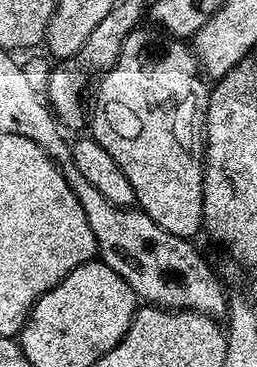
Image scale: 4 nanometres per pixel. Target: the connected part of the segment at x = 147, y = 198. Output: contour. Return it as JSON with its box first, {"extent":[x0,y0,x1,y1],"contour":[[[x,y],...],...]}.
{"extent":[89,26,209,238],"contour":[[[140,26],[124,38],[121,54],[114,66],[98,77],[99,85],[95,88],[95,101],[92,104],[90,101],[89,104],[90,139],[97,141],[102,149],[113,158],[113,162],[117,162],[121,170],[125,170],[125,178],[129,178],[129,186],[133,186],[135,191],[135,204],[146,216],[153,218],[153,222],[157,222],[161,230],[169,230],[169,234],[184,238],[195,238],[195,235],[203,228],[203,158],[205,155],[205,113],[209,88],[208,85],[203,85],[202,79],[204,80],[204,77],[201,75],[199,58],[195,55],[190,43],[169,36],[158,27]]]}

